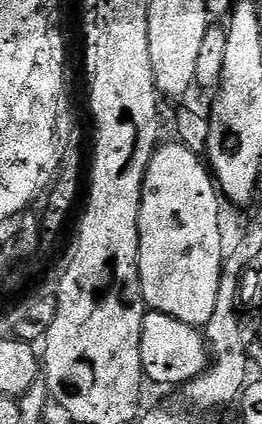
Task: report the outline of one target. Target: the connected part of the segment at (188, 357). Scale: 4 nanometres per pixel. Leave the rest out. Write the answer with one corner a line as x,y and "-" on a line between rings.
149,311
141,323
141,367
143,376
155,385
182,387
204,373
209,364
209,346
204,334
164,313

